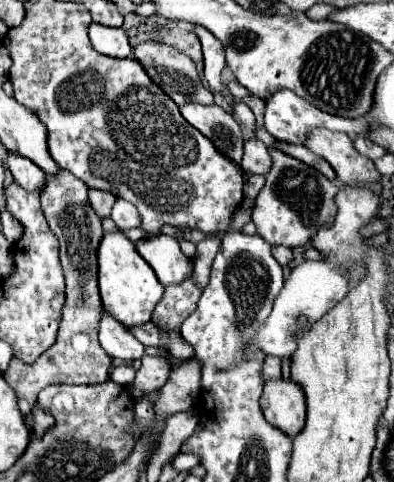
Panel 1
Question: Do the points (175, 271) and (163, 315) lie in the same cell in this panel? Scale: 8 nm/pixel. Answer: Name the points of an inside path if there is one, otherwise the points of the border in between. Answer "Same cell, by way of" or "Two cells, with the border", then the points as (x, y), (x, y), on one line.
Two cells, with the border (165, 288), (169, 287), (170, 285), (182, 284), (186, 279), (188, 279), (188, 277), (192, 276)

